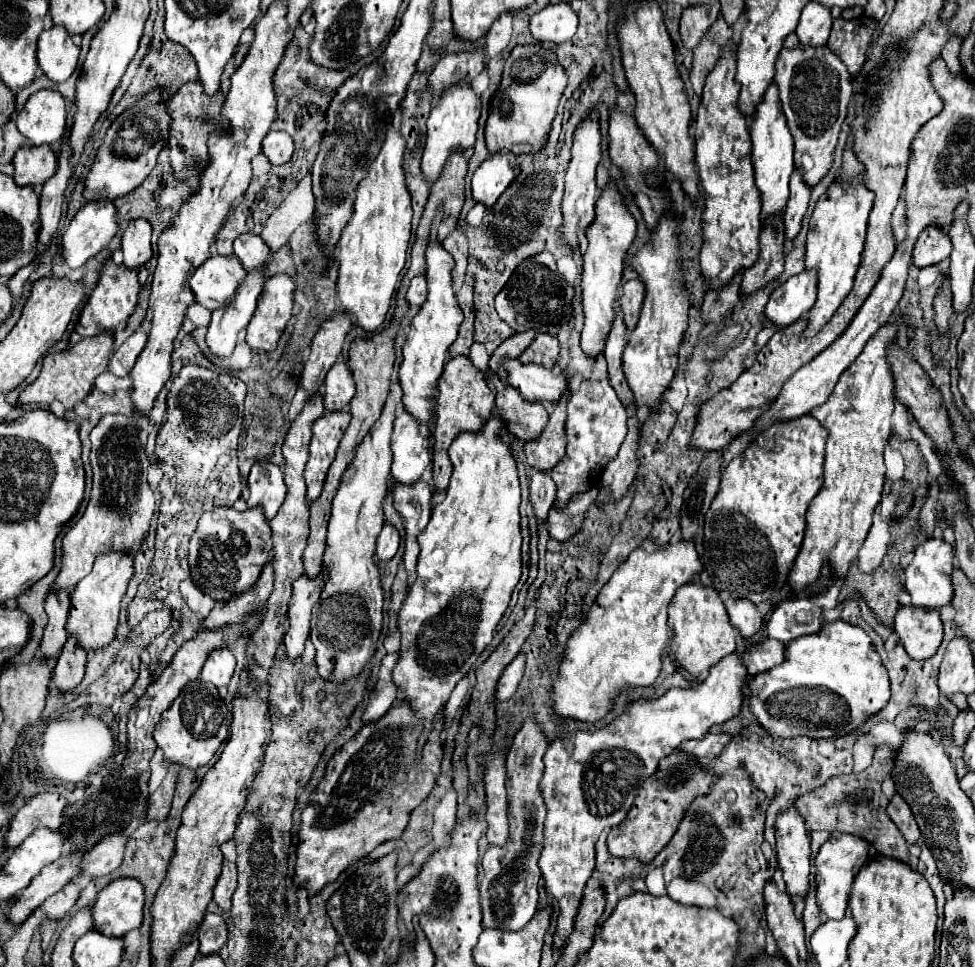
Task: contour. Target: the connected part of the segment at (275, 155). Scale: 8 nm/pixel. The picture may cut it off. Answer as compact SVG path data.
M271 129L263 139L263 155L271 161L271 165L285 165L293 155L293 139L289 133L279 129Z

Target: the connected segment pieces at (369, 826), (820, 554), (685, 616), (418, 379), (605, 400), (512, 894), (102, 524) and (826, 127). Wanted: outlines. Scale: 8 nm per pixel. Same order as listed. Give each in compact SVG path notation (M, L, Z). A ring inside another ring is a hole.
M389 653L383 657L377 685L371 691L369 703L361 715L361 721L365 725L361 727L361 731L353 739L349 739L339 751L335 751L335 755L327 763L325 777L319 781L315 793L309 797L309 807L303 809L303 813L301 813L293 883L301 889L307 889L309 897L319 893L327 883L333 883L347 867L351 867L361 857L367 857L377 845L381 845L389 839L401 837L401 833L405 831L405 827L409 823L411 811L431 793L435 779L439 775L443 747L439 743L427 745L427 749L423 749L421 757L417 757L421 723L409 711L407 703L403 703L403 701L395 703L397 689L391 681L391 671L393 671L397 659L399 659L397 653Z
M885 323L885 325L883 325L883 327L881 327L881 329L879 329L879 331L867 341L867 345L865 345L865 349L861 351L861 355L859 355L859 357L857 357L857 359L855 359L855 361L843 371L843 375L839 377L839 381L837 381L833 393L829 395L827 403L815 407L815 409L811 411L811 415L813 415L821 425L825 425L825 427L829 429L829 439L827 439L827 447L825 447L825 483L823 483L823 487L821 487L821 493L817 493L817 497L811 501L811 505L809 505L809 509L807 509L807 529L805 529L805 539L803 539L801 551L799 551L797 559L795 559L795 565L793 565L791 573L789 573L789 585L791 585L791 589L793 589L795 593L805 591L805 587L809 587L809 585L813 585L813 583L817 581L817 575L821 573L821 565L823 565L823 561L829 561L831 567L833 567L833 579L831 579L831 585L833 585L835 581L841 581L841 579L845 577L847 569L849 569L849 563L857 557L857 553L859 553L859 549L861 549L861 545L863 545L863 541L865 541L865 537L867 537L867 533L869 533L869 529L871 529L873 511L875 511L877 503L881 501L883 483L885 483L885 461L883 461L883 451L885 451L885 447L887 447L887 443L889 443L889 437L893 435L893 431L891 431L891 415L893 415L893 409L895 409L895 379L893 379L891 367L889 367L889 363L887 363L887 347L889 347L891 343L897 341L901 327L905 329L905 339L913 339L915 327L905 325L905 323L903 323L903 325L899 325L899 323Z
M687 583L675 591L673 601L669 603L669 625L675 631L669 653L673 653L675 665L683 669L681 673L689 681L703 681L709 669L737 647L735 641L739 629L731 625L719 593L715 593L713 587L703 587L701 583Z
M439 211L431 225L431 237L425 251L425 277L427 277L427 299L421 305L419 313L413 317L407 339L403 343L403 361L399 367L399 381L403 387L403 405L405 409L419 421L431 421L433 423L433 393L437 389L437 381L443 373L443 363L447 359L447 351L451 343L457 339L459 325L463 321L463 311L457 305L455 293L451 289L451 271L453 271L453 257L441 247L441 241L437 239L437 227L439 227Z
M583 379L579 389L571 393L567 403L567 453L553 467L551 477L557 485L557 503L567 503L571 493L583 493L599 483L605 465L615 457L627 435L627 415L617 393L607 379L591 381Z
M527 719L517 731L513 745L507 753L507 799L509 799L509 839L507 853L505 845L487 845L481 867L481 907L483 907L483 925L503 931L521 931L523 925L531 921L537 911L537 885L539 885L539 849L543 841L543 821L545 805L539 791L539 779L543 775L543 755L549 743L545 741L535 719Z
M103 415L95 429L89 435L93 449L91 449L91 467L93 467L93 489L91 489L91 499L81 515L81 519L65 533L63 537L63 555L61 555L61 573L55 579L57 589L71 589L81 581L87 573L91 573L93 559L101 553L107 553L109 549L123 549L125 553L135 555L137 543L145 539L149 533L149 521L155 511L155 497L153 491L147 485L147 469L149 469L149 459L145 455L145 445L139 439L139 431L133 427L131 419L125 415Z
M799 45L797 49L783 49L777 57L775 69L781 109L795 143L795 167L801 173L803 183L811 189L827 175L833 165L833 151L847 115L847 105L851 101L851 77L847 73L847 67L827 47ZM815 81L823 81L823 87ZM805 87L809 91L805 91Z

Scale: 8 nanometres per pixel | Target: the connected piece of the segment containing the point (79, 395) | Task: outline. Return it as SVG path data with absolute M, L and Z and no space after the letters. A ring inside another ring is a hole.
M99 333L95 337L81 339L75 347L69 347L65 351L49 353L43 359L43 369L41 369L39 377L21 393L19 403L61 401L65 405L65 409L73 409L91 391L95 377L107 369L107 363L111 359L111 351L113 351L113 335L111 333Z

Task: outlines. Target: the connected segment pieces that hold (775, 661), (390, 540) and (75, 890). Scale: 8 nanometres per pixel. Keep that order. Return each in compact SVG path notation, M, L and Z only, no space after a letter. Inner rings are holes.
M765 639L761 645L751 647L745 653L745 665L749 676L759 675L775 666L781 665L785 659L785 643L775 639Z
M383 525L381 535L379 535L379 539L377 539L377 551L375 551L377 557L379 557L381 561L389 561L389 559L397 553L399 543L401 543L401 539L399 539L397 529L391 527L391 525Z
M67 883L59 893L51 895L47 901L43 901L43 905L39 907L47 919L53 921L61 921L75 905L77 897L79 897L79 885L77 883Z

